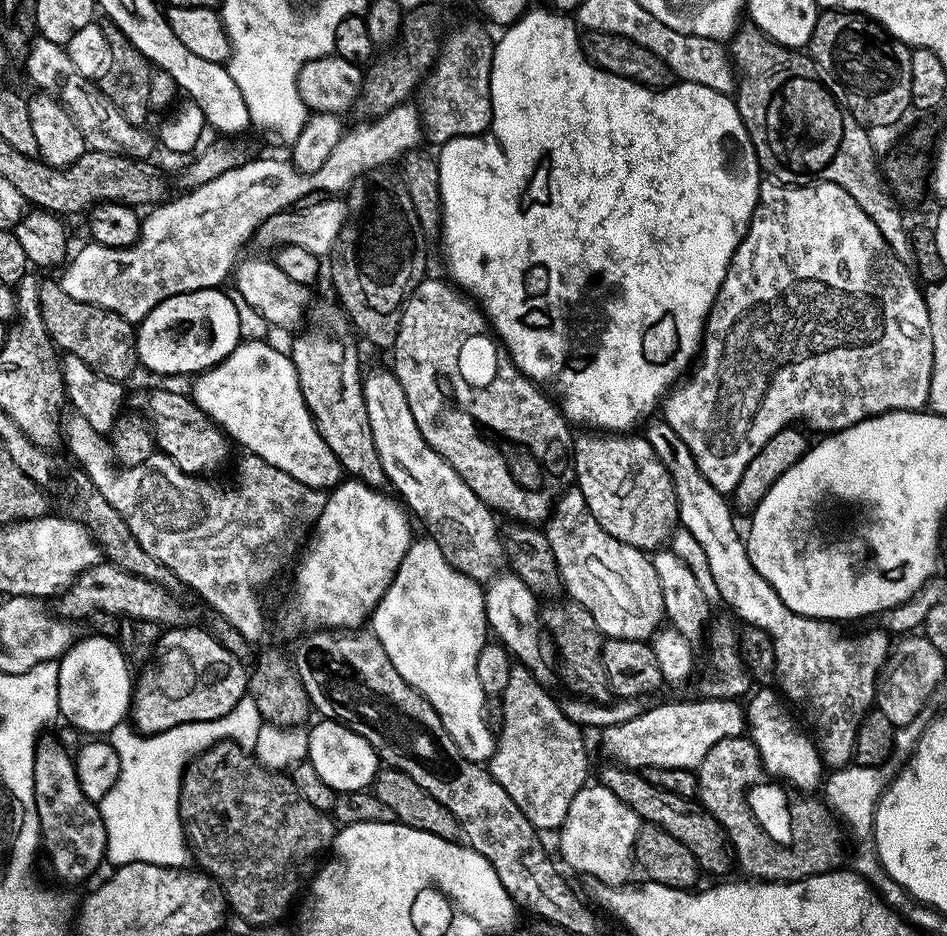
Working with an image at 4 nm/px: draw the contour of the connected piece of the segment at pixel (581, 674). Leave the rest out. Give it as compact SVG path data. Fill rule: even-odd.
M571 598L561 599L559 602L552 602L548 609L542 612L543 627L547 635L552 635L554 643L560 647L560 656L564 659L564 668L580 683L580 688L585 697L597 702L604 702L609 699L610 689L608 686L608 675L604 672L604 642L605 635L598 630L590 610L586 606L577 604Z

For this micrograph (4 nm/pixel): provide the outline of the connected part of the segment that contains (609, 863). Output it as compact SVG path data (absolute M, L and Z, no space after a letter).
M599 782L589 783L578 794L574 794L574 802L570 802L570 810L564 819L564 825L558 830L560 836L560 856L559 859L569 864L576 872L581 872L584 876L593 876L593 881L601 884L613 886L624 886L629 883L632 870L634 871L635 840L638 838L642 821L626 802L614 798L610 790L606 790Z

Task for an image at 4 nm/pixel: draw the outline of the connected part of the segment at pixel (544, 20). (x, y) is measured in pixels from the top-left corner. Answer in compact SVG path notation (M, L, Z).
M547 6L535 8L529 7L520 19L507 25L504 32L495 41L492 49L492 73L490 74L490 94L492 95L492 126L491 129L479 136L459 136L442 145L438 152L440 165L440 193L442 194L442 237L444 236L444 260L448 263L447 275L451 283L463 290L476 301L488 318L493 332L496 333L501 345L510 354L510 358L516 367L541 389L547 390L554 397L564 417L573 425L584 424L588 430L603 430L614 433L627 433L643 416L648 416L652 411L657 411L658 405L663 401L666 393L693 367L698 353L704 342L704 323L712 309L714 298L726 278L726 270L732 261L732 255L736 253L736 247L742 242L744 235L748 233L748 224L756 209L756 203L760 197L760 181L762 169L754 146L750 142L750 134L740 117L740 111L736 109L736 101L729 93L710 90L710 86L701 84L686 84L683 82L669 83L666 88L648 88L645 84L635 84L633 80L622 78L618 74L610 74L602 70L597 64L592 64L586 54L580 49L581 33L578 25L571 15L560 10L553 10Z

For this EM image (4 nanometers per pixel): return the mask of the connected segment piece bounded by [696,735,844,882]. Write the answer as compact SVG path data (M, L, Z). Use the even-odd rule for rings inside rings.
M747 735L722 738L718 746L710 746L710 754L702 758L696 772L696 782L699 803L728 833L735 863L745 877L781 882L805 880L807 876L835 872L843 865L842 828L832 809L812 794L796 794L788 804L785 785L770 779ZM724 770L728 796L724 794Z

